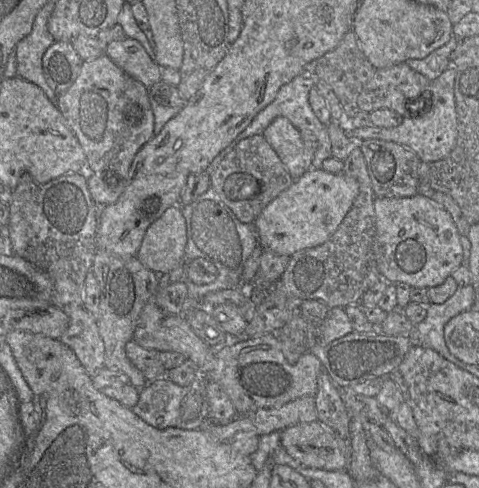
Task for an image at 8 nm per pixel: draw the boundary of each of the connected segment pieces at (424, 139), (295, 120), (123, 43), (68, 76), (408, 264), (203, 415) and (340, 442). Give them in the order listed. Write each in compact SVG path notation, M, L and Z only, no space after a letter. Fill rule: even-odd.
M450 65L439 77L430 81L429 88L422 93L419 104L411 115L403 117L400 125L393 128L383 128L370 125L368 127L349 130L349 136L356 142L367 139L386 140L401 144L417 154L421 162L435 162L449 155L456 144L457 115L454 98L454 82L457 69Z
M306 73L294 77L290 82L283 85L273 102L262 109L252 120L252 122L238 136L239 141L258 134L263 134L268 125L277 117L283 116L288 118L291 123L298 129L312 129L318 137L318 148L312 160L312 168L322 169L322 163L325 159L332 157L332 144L330 141L327 126L324 125L315 115L310 103L309 92L316 86L313 79Z
M133 38L112 41L106 45L106 54L128 75L141 82L147 88L160 81L162 68L154 61L142 44Z
M55 41L43 56L46 80L57 96L65 93L77 79L84 60L71 42Z
M416 194L411 197L374 199L376 215L374 255L381 277L389 284L406 283L412 288L439 286L462 264L460 234L448 211Z
M201 374L188 386L180 386L166 376L161 377L140 389L139 401L131 409L146 423L158 429L198 429L209 417L206 384L207 380Z
M318 420L282 430L280 446L300 465L316 469L347 470L351 457L349 441Z

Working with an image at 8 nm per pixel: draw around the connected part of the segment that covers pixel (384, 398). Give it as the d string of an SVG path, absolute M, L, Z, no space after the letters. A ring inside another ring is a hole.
M385 377L383 386L375 397L383 413L404 429L411 437L418 439L418 427L401 391L391 377Z

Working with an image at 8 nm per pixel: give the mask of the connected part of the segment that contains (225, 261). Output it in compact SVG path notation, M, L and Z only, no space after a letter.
M210 187L205 193L188 205L181 206L186 221L187 243L185 259L205 258L211 261L218 270L217 278L210 284L187 285L188 296L184 303L184 313L202 305L204 296L210 292L235 289L242 285L242 273L247 259L258 245L258 234L254 224L240 222L221 197Z

